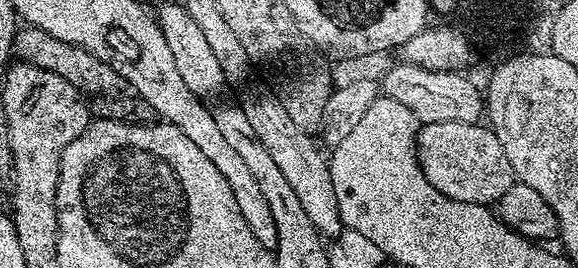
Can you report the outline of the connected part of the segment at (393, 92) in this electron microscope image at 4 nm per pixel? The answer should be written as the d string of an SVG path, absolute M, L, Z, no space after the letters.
M410 62L396 64L385 74L385 79L380 79L379 86L384 97L399 100L399 104L409 108L416 116L418 123L426 122L476 122L483 118L483 94L469 78L464 78L464 73L456 70L428 70L422 66L413 66Z

